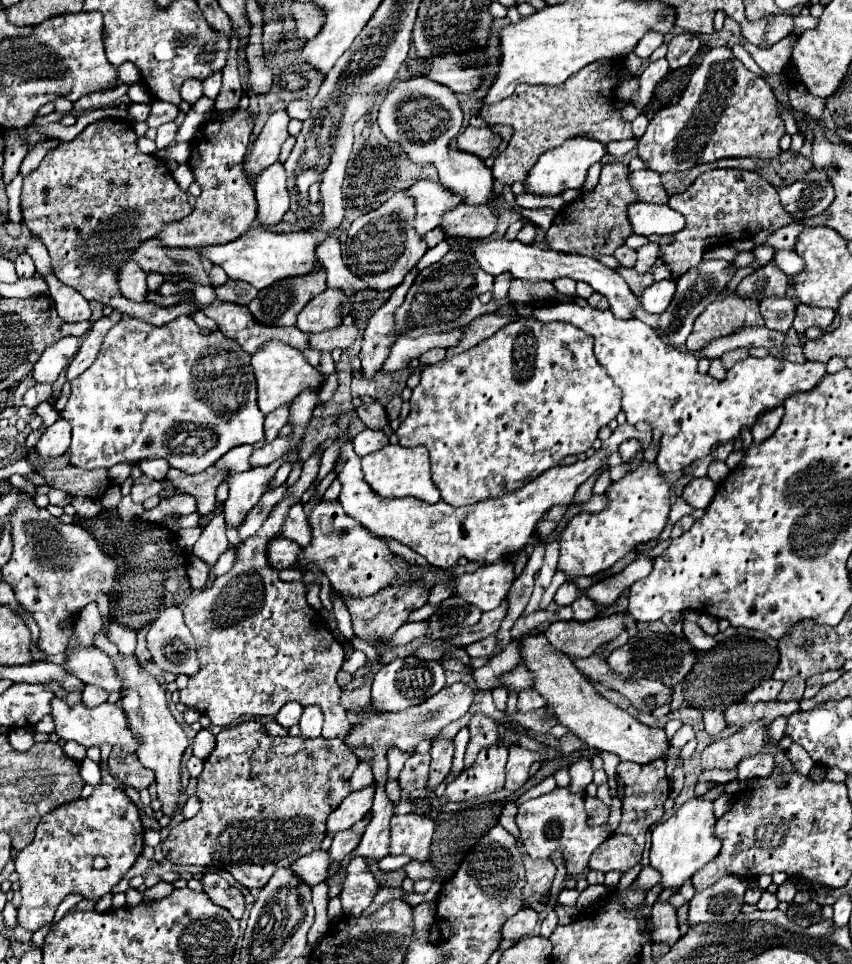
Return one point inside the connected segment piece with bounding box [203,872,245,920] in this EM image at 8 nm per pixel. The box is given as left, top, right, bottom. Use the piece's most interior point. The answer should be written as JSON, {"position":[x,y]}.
{"position":[220,891]}

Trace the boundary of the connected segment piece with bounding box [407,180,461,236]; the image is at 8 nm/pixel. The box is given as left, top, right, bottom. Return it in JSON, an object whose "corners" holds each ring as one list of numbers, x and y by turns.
{"corners":[[419,180,411,188,407,188,415,202,415,230,423,236,429,230,439,226,441,214,461,204,457,196,447,194,447,190,439,182]]}

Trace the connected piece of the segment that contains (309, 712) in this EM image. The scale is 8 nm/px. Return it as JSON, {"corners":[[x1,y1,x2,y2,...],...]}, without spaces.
{"corners":[[315,706,303,708,303,716,299,720,301,736,319,738,321,736,321,724,323,724,323,714,321,714,319,708,315,708]]}

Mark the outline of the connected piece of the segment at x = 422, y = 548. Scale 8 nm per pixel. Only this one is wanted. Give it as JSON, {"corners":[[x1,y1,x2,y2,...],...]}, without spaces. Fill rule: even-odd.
{"corners":[[347,440,341,444,339,450,339,480,343,484,339,502,343,510,353,516,357,522,361,522,367,530,371,530,377,536,395,538,401,544,407,544,417,554,427,558,433,566,439,568,455,568,457,560,465,556,469,562,485,562,493,564,499,560,513,560,525,546,529,544,529,538,535,534,539,520,551,510,555,504,571,504,577,488,601,466,603,452,595,452,591,458,583,458,571,466,557,466,541,476,533,478,525,486,513,492,505,492,503,496,481,500,471,506,447,506,443,500,435,504,427,504,423,500,415,498,397,498,387,500,375,494,369,484,363,480,361,472,361,458,355,454,353,444]]}

